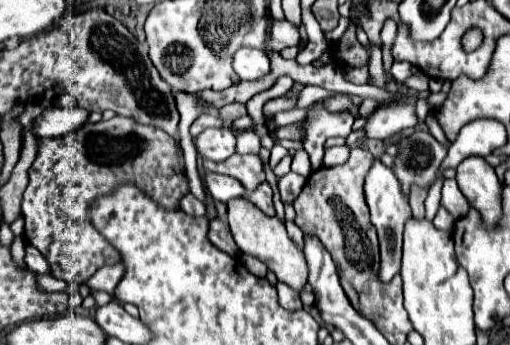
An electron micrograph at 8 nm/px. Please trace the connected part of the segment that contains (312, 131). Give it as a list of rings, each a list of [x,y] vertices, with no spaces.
[[[317,103],[313,111],[307,115],[307,137],[303,141],[305,151],[311,157],[311,166],[317,170],[323,165],[324,145],[329,137],[347,137],[351,133],[353,117],[347,117],[347,113],[323,113],[323,105]]]

